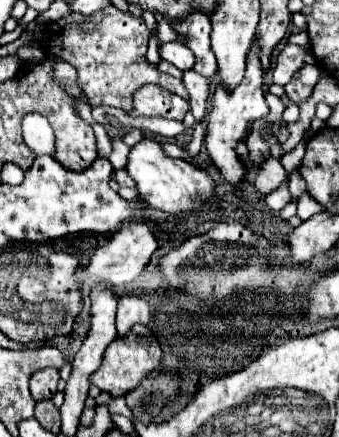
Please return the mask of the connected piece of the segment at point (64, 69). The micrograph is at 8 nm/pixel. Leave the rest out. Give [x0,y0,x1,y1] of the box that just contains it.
[54,62,82,98]

